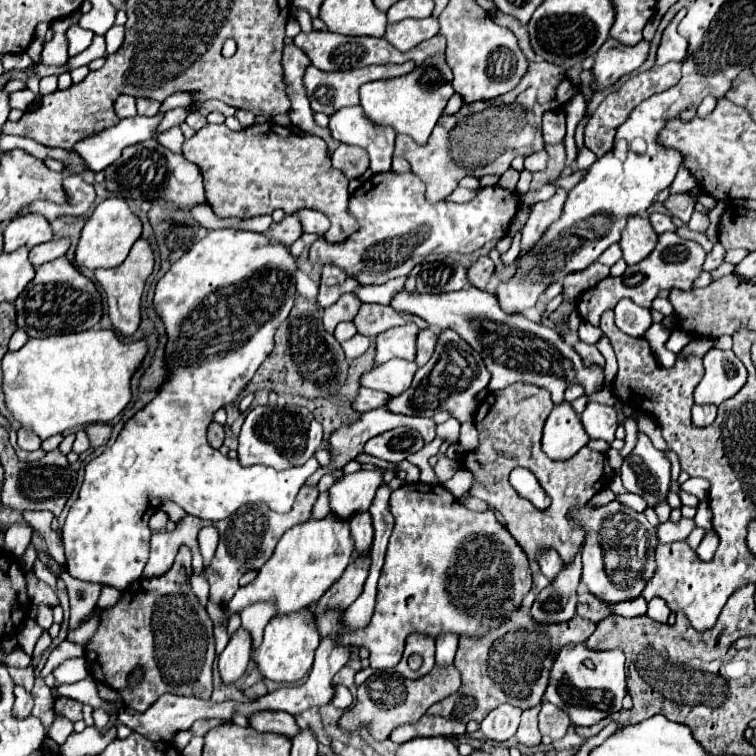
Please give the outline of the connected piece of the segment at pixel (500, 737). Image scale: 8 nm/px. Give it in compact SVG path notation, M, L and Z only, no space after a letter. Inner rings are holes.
M510 704L498 706L496 710L492 710L482 720L480 730L490 740L498 740L498 742L510 740L516 734L518 726L520 726L520 714L522 714L522 710L518 710L518 708L510 706Z

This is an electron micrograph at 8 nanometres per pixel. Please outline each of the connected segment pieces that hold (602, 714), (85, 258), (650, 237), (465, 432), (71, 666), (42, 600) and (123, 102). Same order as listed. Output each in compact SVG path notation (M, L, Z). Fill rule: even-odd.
M568 644L562 648L552 666L550 684L544 698L550 704L562 708L570 716L572 724L592 726L608 718L610 714L620 712L626 692L624 652L620 648L598 652L586 648L586 644Z
M112 196L112 198L104 200L102 204L98 204L96 210L92 212L92 216L88 218L88 222L82 230L78 248L76 248L76 266L90 268L90 270L116 268L126 260L132 244L140 238L140 234L142 234L140 218L130 210L126 200Z
M634 214L632 218L628 218L620 238L620 248L624 252L626 264L632 266L644 260L656 246L656 240L658 240L658 234L654 232L646 214Z
M464 422L464 424L461 424L460 444L462 444L468 452L476 450L476 446L478 446L478 432L476 432L474 422Z
M72 658L72 660L66 660L62 662L60 666L54 668L54 686L52 686L52 700L58 696L58 686L62 684L74 684L74 682L80 682L82 678L88 676L88 668L86 668L86 660L84 658Z
M32 572L26 574L26 590L28 590L28 598L32 600L32 604L44 604L44 606L58 606L58 596L56 592L52 592L52 588L48 588L44 582L40 582Z
M120 96L118 100L116 100L116 106L114 106L114 110L116 110L116 116L118 118L128 118L128 116L136 116L136 100L132 98L132 96Z

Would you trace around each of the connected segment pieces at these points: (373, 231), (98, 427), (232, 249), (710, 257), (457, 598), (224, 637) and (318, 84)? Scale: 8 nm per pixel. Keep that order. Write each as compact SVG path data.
M376 174L350 196L348 210L360 222L360 230L342 244L328 244L318 238L312 244L310 262L340 266L360 284L384 284L390 278L408 276L430 252L468 254L490 240L498 240L508 232L518 204L518 194L498 184L480 188L466 204L444 200L430 204L424 198L424 182L416 174Z
M90 424L90 426L86 426L86 432L88 432L92 448L98 448L110 440L112 428L108 424Z
M222 228L222 230L210 230L206 234L206 238L202 238L200 242L196 242L180 260L176 260L170 270L160 278L160 282L156 284L156 292L154 292L154 304L158 314L162 316L162 322L166 326L168 332L168 344L166 344L166 364L170 370L170 378L168 382L162 386L160 394L148 404L144 406L140 412L136 412L124 426L124 430L120 432L120 436L116 438L116 442L112 446L108 446L100 456L96 456L92 462L88 462L86 466L86 478L84 484L80 488L80 496L78 500L72 504L72 508L68 510L66 522L62 526L62 544L66 550L66 570L68 574L72 574L72 578L78 580L86 580L86 582L96 582L102 586L112 586L118 590L124 590L126 586L130 586L132 582L136 582L142 576L142 570L148 562L148 552L150 552L150 528L148 528L148 520L150 516L156 512L156 508L160 506L160 498L170 498L172 502L180 504L188 514L198 516L202 520L222 520L232 516L240 506L248 504L248 502L266 502L272 510L276 512L288 512L292 508L292 502L298 494L298 490L304 486L306 478L310 474L316 472L316 468L320 466L316 458L310 458L304 466L292 468L292 470L272 470L268 466L242 466L236 458L224 456L220 454L220 450L214 450L208 440L206 440L206 428L212 422L212 416L216 410L220 410L224 404L230 404L236 400L236 396L242 392L242 388L252 380L254 372L258 370L258 366L268 358L268 354L272 352L274 346L274 332L278 330L280 322L284 322L290 314L290 308L294 306L294 298L296 298L296 280L294 274L298 272L298 264L290 254L290 248L280 244L280 242L272 242L266 234L258 234L258 232L248 232L248 230L236 230L236 228Z
M716 242L714 250L710 254L706 254L706 260L704 260L704 270L714 270L718 268L720 264L724 262L724 247L720 242Z
M404 484L392 492L390 512L394 514L394 532L390 536L386 562L378 580L378 594L374 614L366 628L346 630L342 628L342 610L328 610L324 614L314 612L314 622L320 638L332 638L338 646L368 648L370 666L376 670L394 668L404 652L404 640L418 632L438 638L444 632L482 636L492 626L506 620L514 612L522 598L530 592L532 572L528 558L512 534L500 526L494 512L472 512L448 494L440 484Z
M226 616L226 620L224 620L222 624L214 626L214 640L216 640L216 654L220 654L220 652L222 652L224 648L226 648L228 640L230 640L230 636L226 634L226 622L228 622L228 616Z
M404 62L404 64L386 64L386 66L366 66L366 68L358 68L358 70L348 70L348 72L320 72L314 66L308 66L306 76L304 76L304 84L306 84L306 94L310 98L312 110L314 112L324 112L326 116L332 116L336 110L344 108L344 106L356 106L358 100L358 88L366 82L372 80L382 80L382 78L396 78L402 74L408 74L414 70L414 62Z

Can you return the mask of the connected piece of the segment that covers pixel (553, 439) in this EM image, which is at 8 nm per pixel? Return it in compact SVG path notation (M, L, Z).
M568 402L554 406L546 419L542 436L542 450L546 452L546 456L552 460L568 460L582 446L586 446L588 440L590 438L574 408Z

